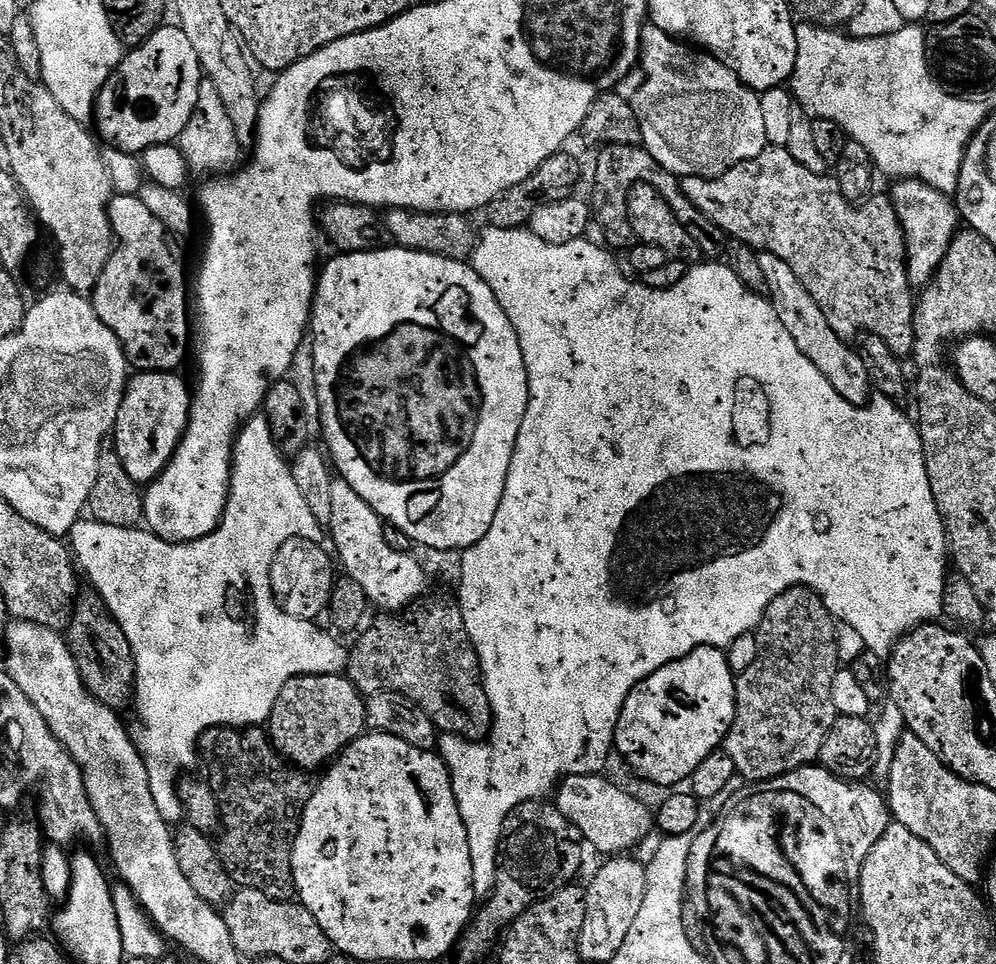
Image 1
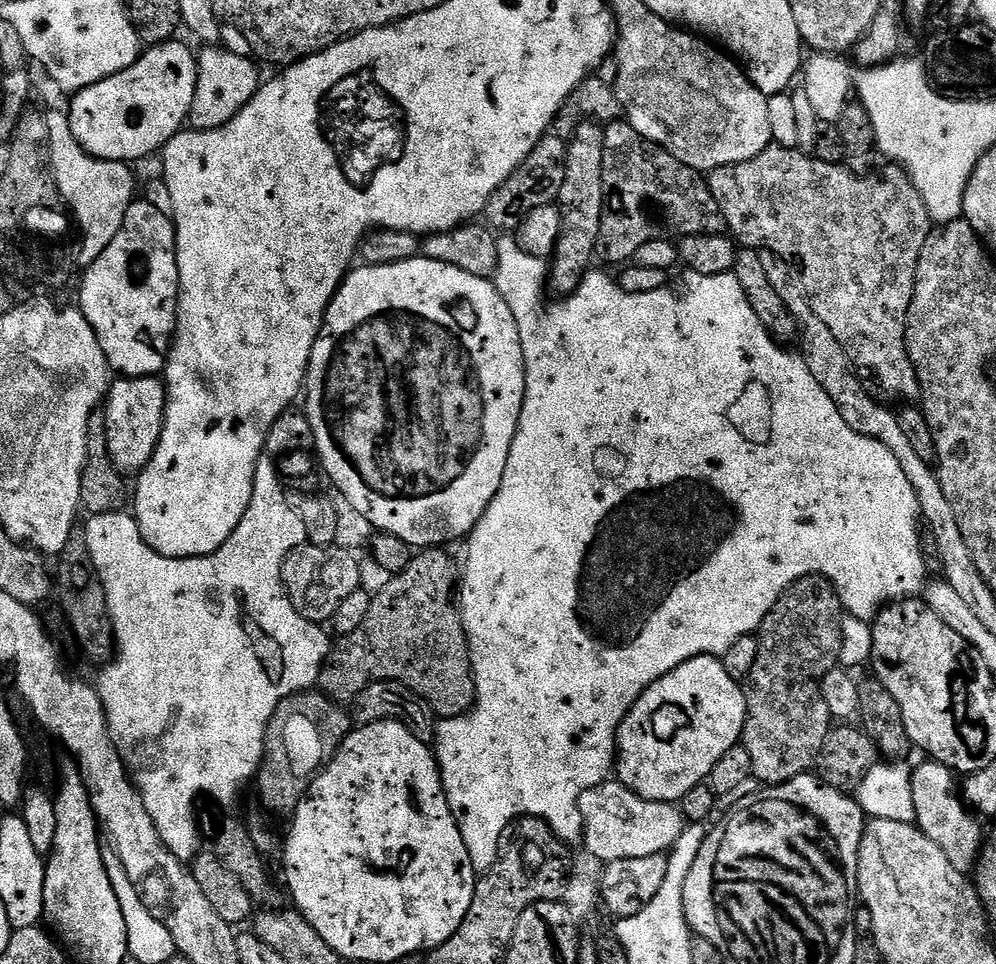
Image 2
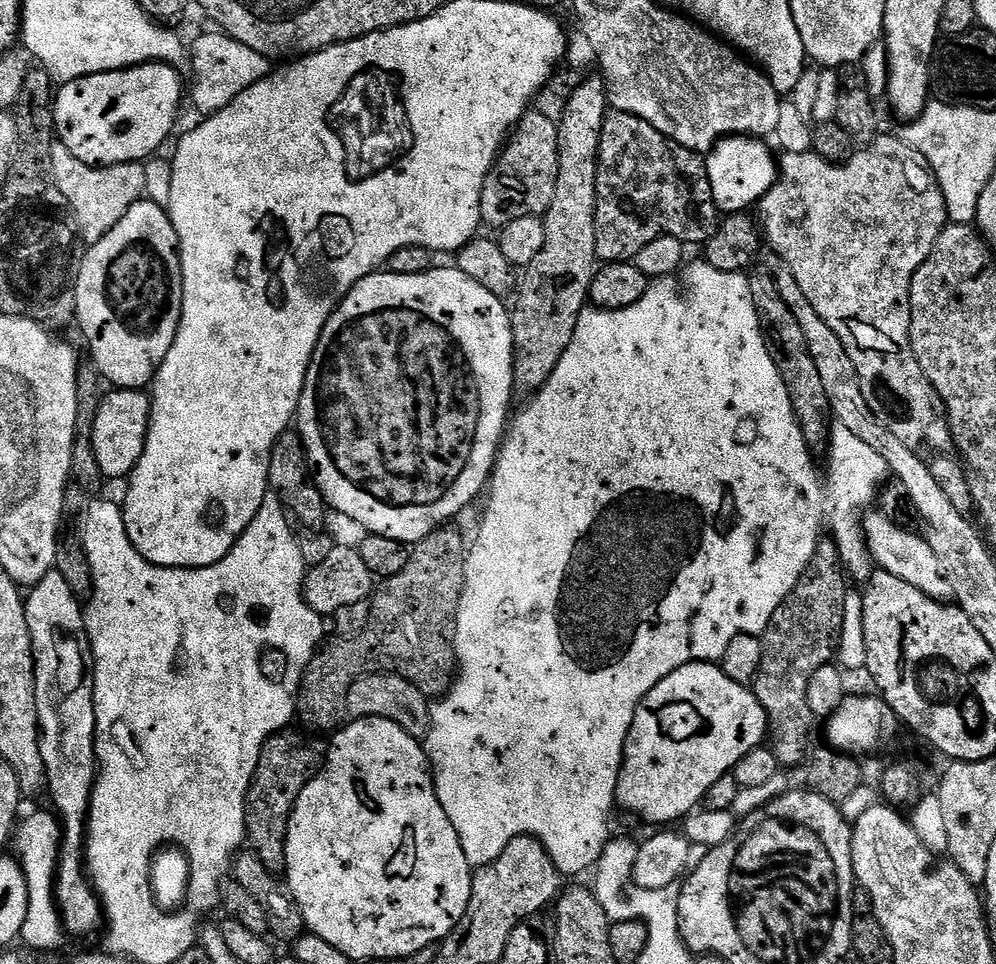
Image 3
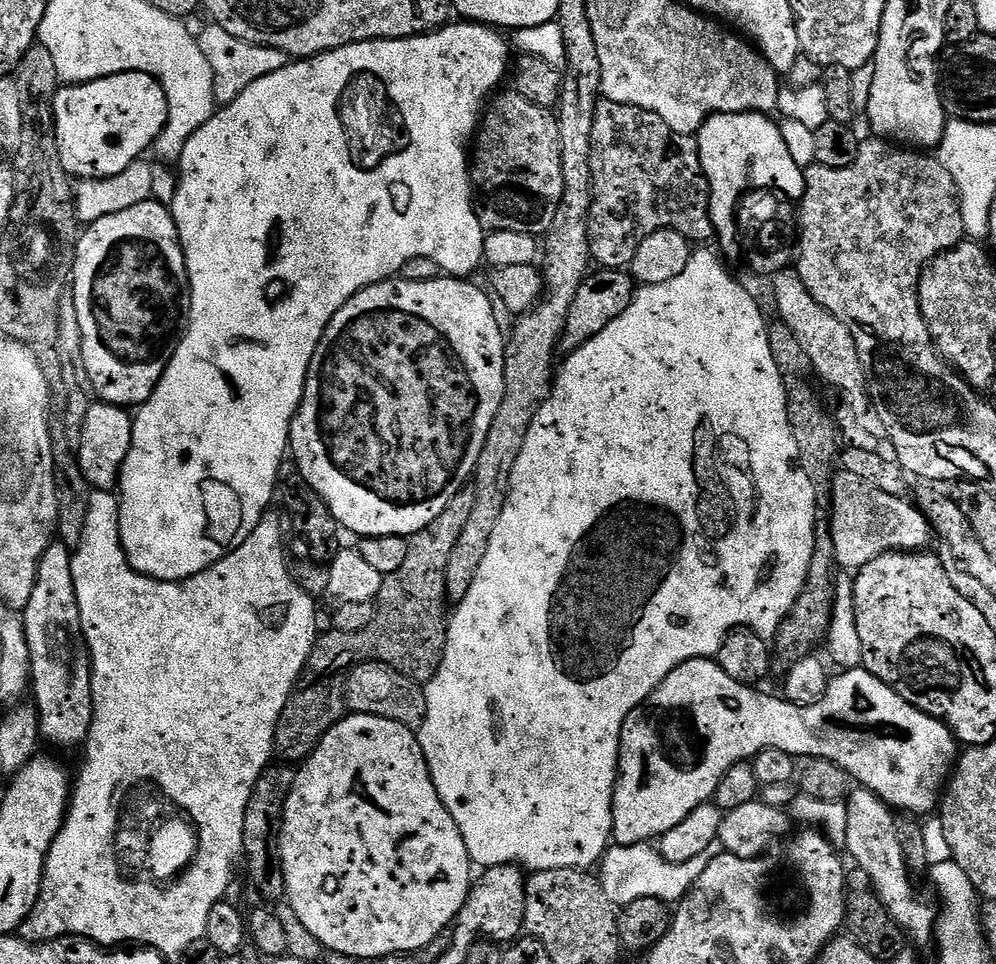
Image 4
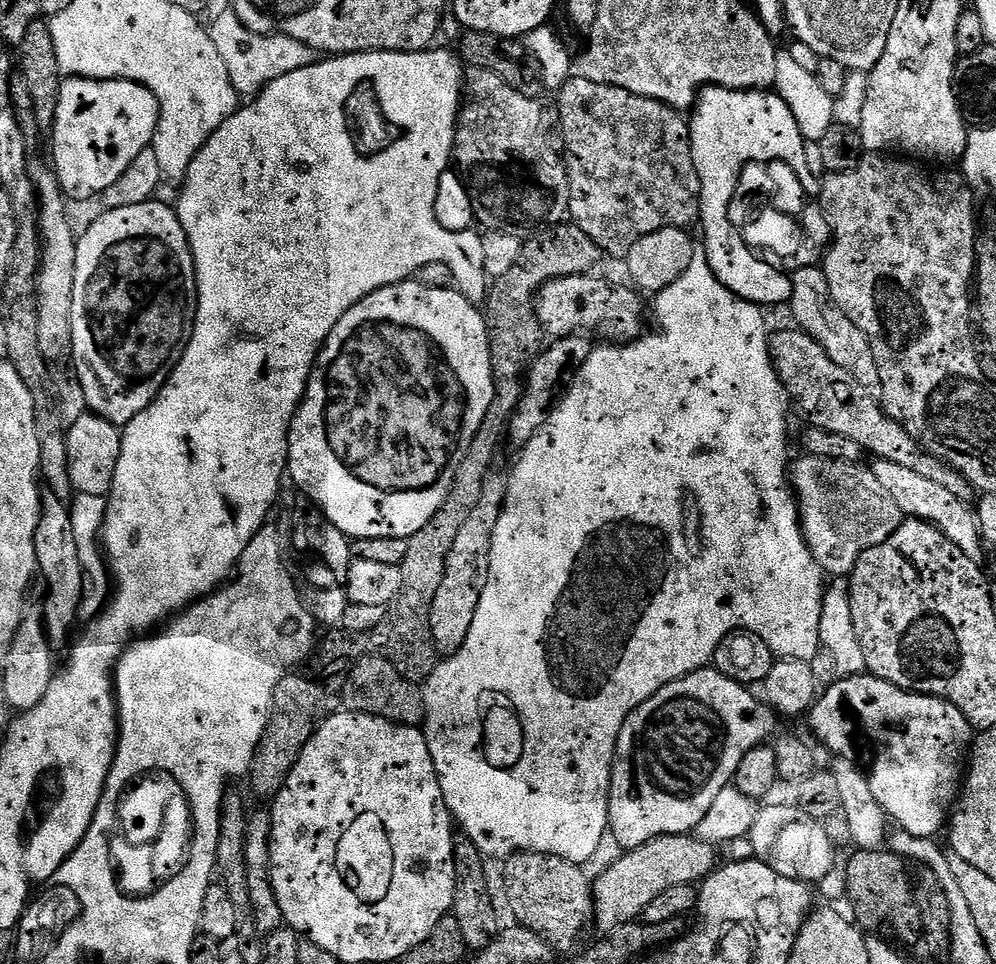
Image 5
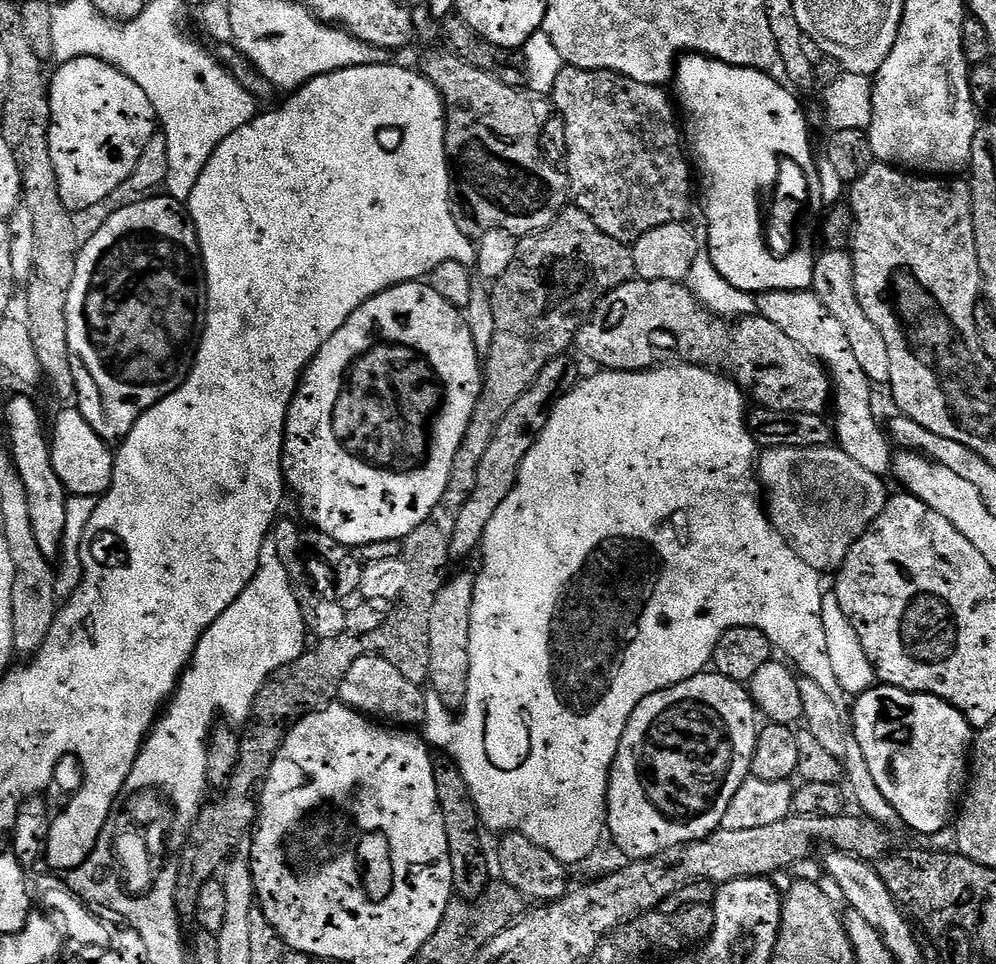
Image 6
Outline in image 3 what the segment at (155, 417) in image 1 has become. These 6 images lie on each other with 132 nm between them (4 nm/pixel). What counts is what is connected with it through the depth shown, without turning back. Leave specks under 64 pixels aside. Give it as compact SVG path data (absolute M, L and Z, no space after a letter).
M118 388L109 391L101 399L98 414L94 418L92 441L94 456L98 458L98 468L109 481L123 481L132 475L138 466L138 458L142 458L151 418L152 402L147 391L139 388Z

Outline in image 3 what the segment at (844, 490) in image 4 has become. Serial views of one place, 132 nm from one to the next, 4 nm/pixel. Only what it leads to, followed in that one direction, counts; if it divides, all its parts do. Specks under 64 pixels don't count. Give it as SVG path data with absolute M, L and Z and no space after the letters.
M868 510L863 515L862 540L864 536L865 542L868 543L868 552L872 555L877 569L910 582L910 586L922 590L922 594L926 594L930 598L941 602L955 601L954 586L950 586L946 574L940 570L938 558L934 554L934 550L930 550L927 539L923 535L898 526L893 520L886 518L886 514L882 511Z

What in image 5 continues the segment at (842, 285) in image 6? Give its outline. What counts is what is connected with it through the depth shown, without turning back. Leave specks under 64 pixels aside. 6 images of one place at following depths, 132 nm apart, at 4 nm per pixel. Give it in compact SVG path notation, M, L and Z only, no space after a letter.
M823 267L800 269L791 273L791 278L790 309L792 308L792 316L796 319L793 320L795 327L816 339L822 346L822 350L826 350L830 362L854 374L862 390L866 390L871 396L879 397L880 379L878 364L874 362L874 350L870 350L870 342L866 334L862 334L862 330L858 330L858 326L854 326L854 322L850 322L850 318L846 318L846 314L842 314L842 310L832 303L828 295L828 283L824 277Z

